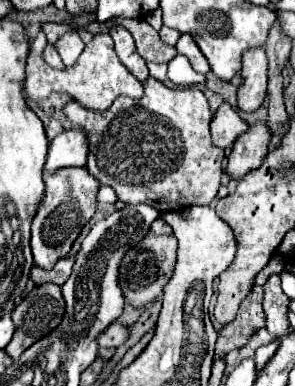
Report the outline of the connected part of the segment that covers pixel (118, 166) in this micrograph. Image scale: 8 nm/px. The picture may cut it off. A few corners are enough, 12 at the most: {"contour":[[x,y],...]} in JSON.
{"contour":[[200,89],[64,115],[122,203],[216,201],[224,149]]}

